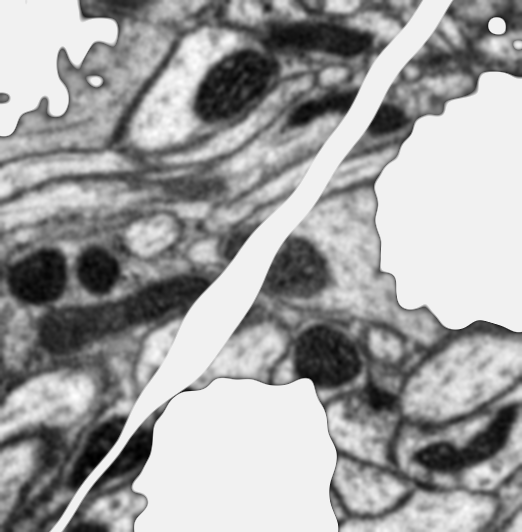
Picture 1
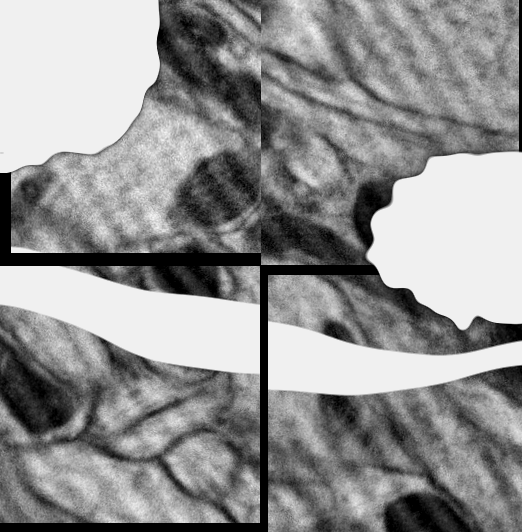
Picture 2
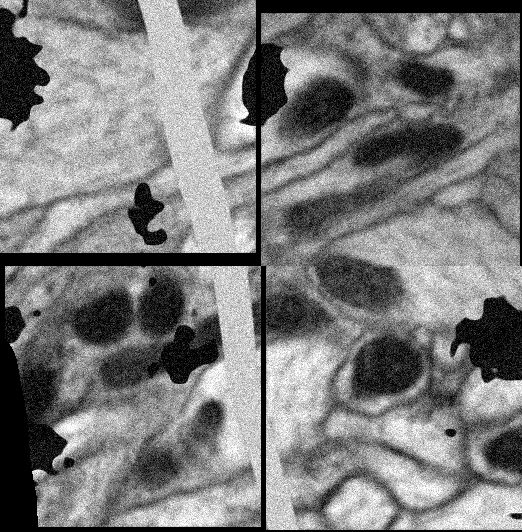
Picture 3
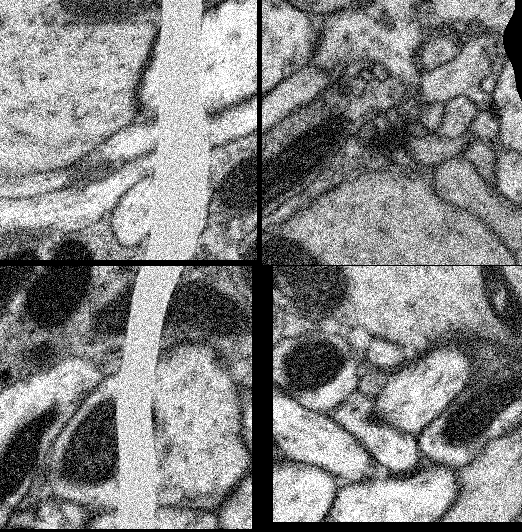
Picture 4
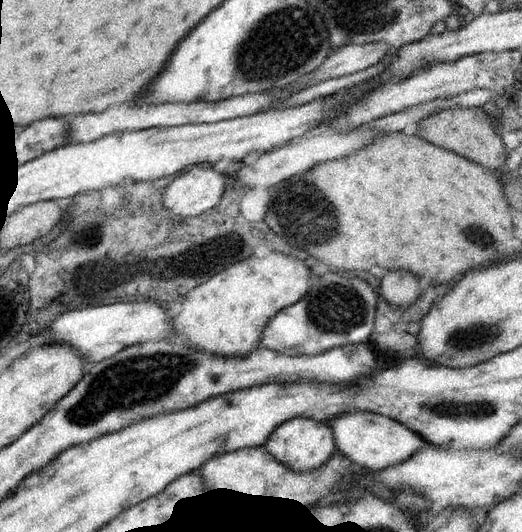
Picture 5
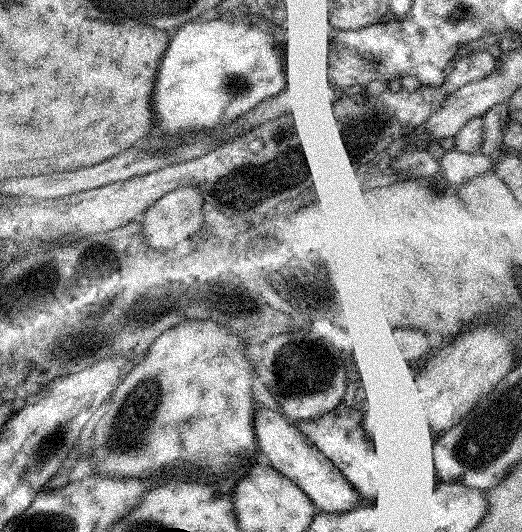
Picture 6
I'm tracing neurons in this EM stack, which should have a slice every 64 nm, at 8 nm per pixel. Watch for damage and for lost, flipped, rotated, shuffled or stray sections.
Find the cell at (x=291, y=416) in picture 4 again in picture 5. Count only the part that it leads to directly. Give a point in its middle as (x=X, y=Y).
(x=371, y=442)

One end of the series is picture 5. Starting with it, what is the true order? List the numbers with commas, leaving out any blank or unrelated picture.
5, 1, 3, 2, 6, 4

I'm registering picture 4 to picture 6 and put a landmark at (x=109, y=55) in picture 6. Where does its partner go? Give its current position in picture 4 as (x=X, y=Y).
(x=79, y=59)

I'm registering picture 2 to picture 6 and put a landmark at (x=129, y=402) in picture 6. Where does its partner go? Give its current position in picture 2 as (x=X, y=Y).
(x=349, y=401)

